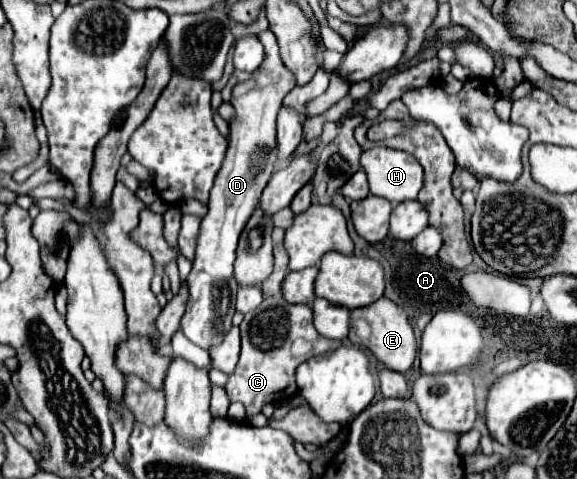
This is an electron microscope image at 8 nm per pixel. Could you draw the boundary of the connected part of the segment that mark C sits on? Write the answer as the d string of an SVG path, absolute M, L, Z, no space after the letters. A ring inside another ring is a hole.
M267 297L263 303L245 313L241 323L241 357L229 375L225 391L229 401L241 401L247 415L259 413L265 403L281 403L297 393L297 383L293 383L295 369L309 357L321 355L325 351L337 349L341 341L325 339L317 333L313 325L313 311L309 305L291 305L283 297ZM299 339L299 351L293 351L293 343Z

